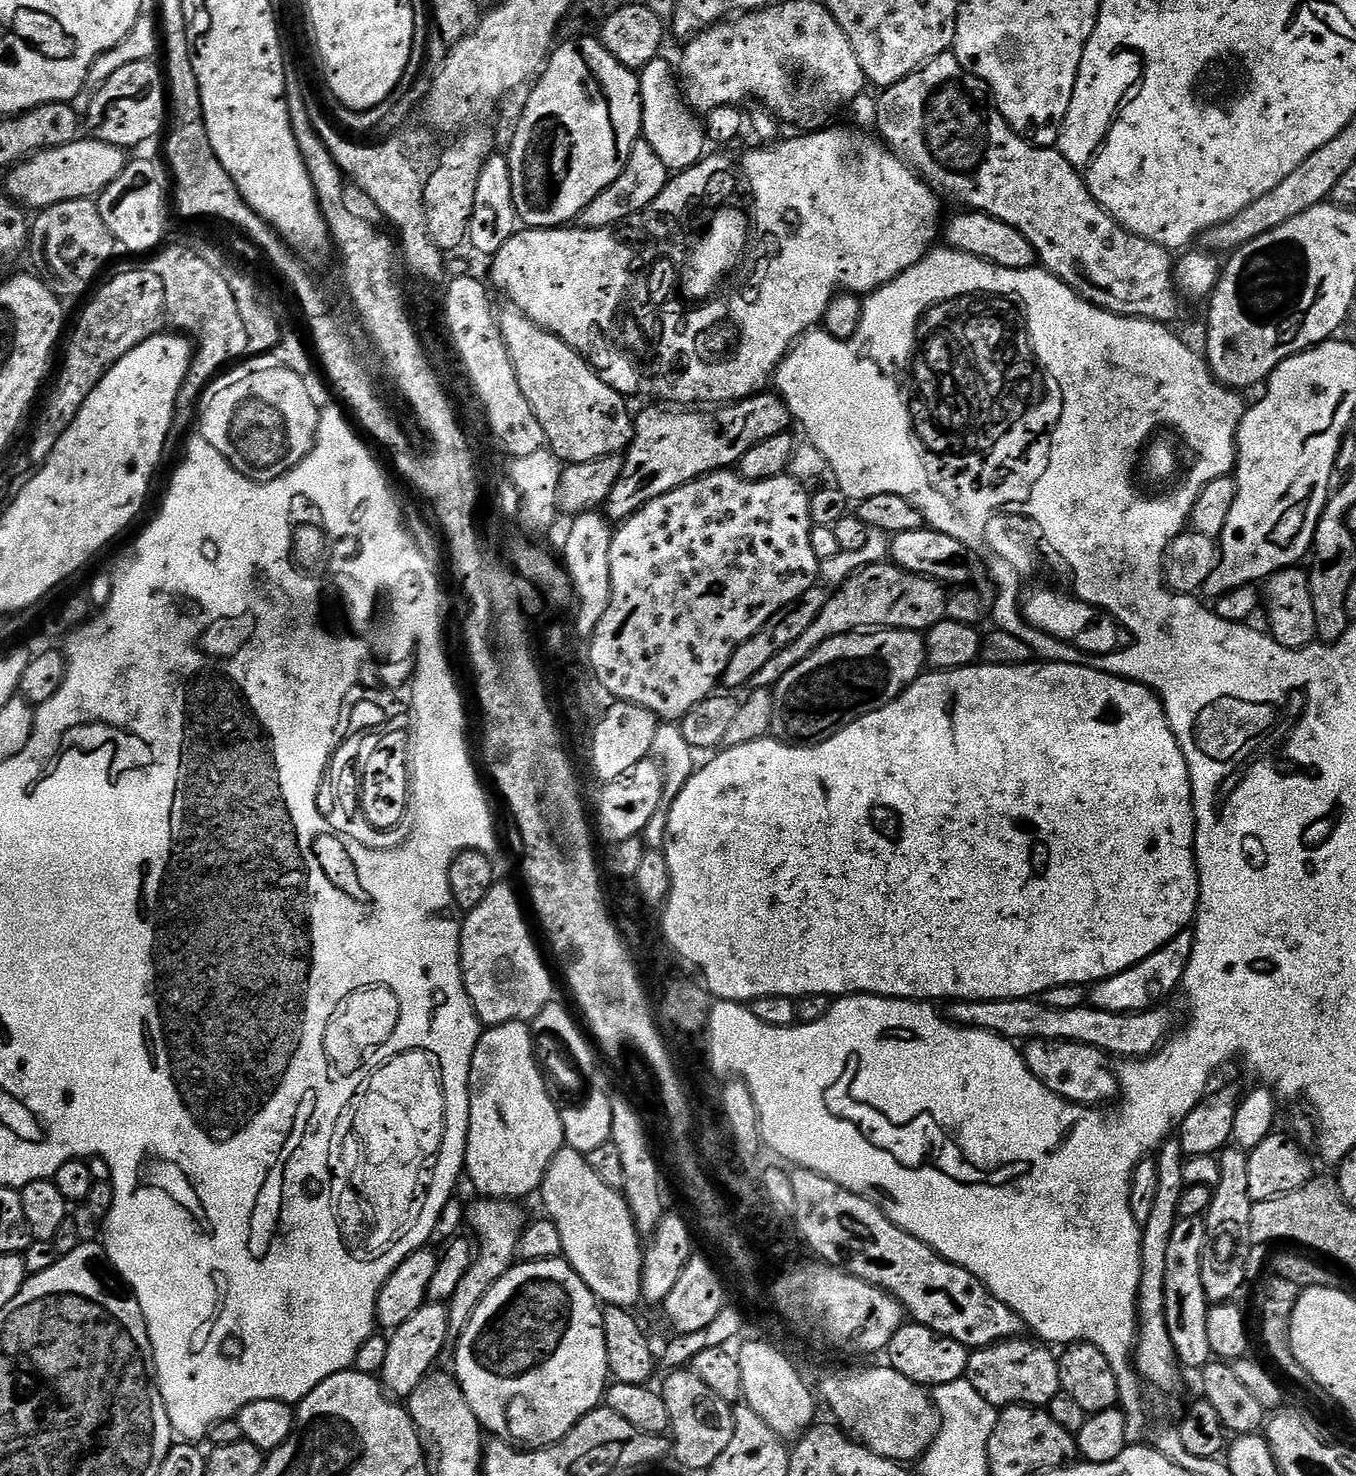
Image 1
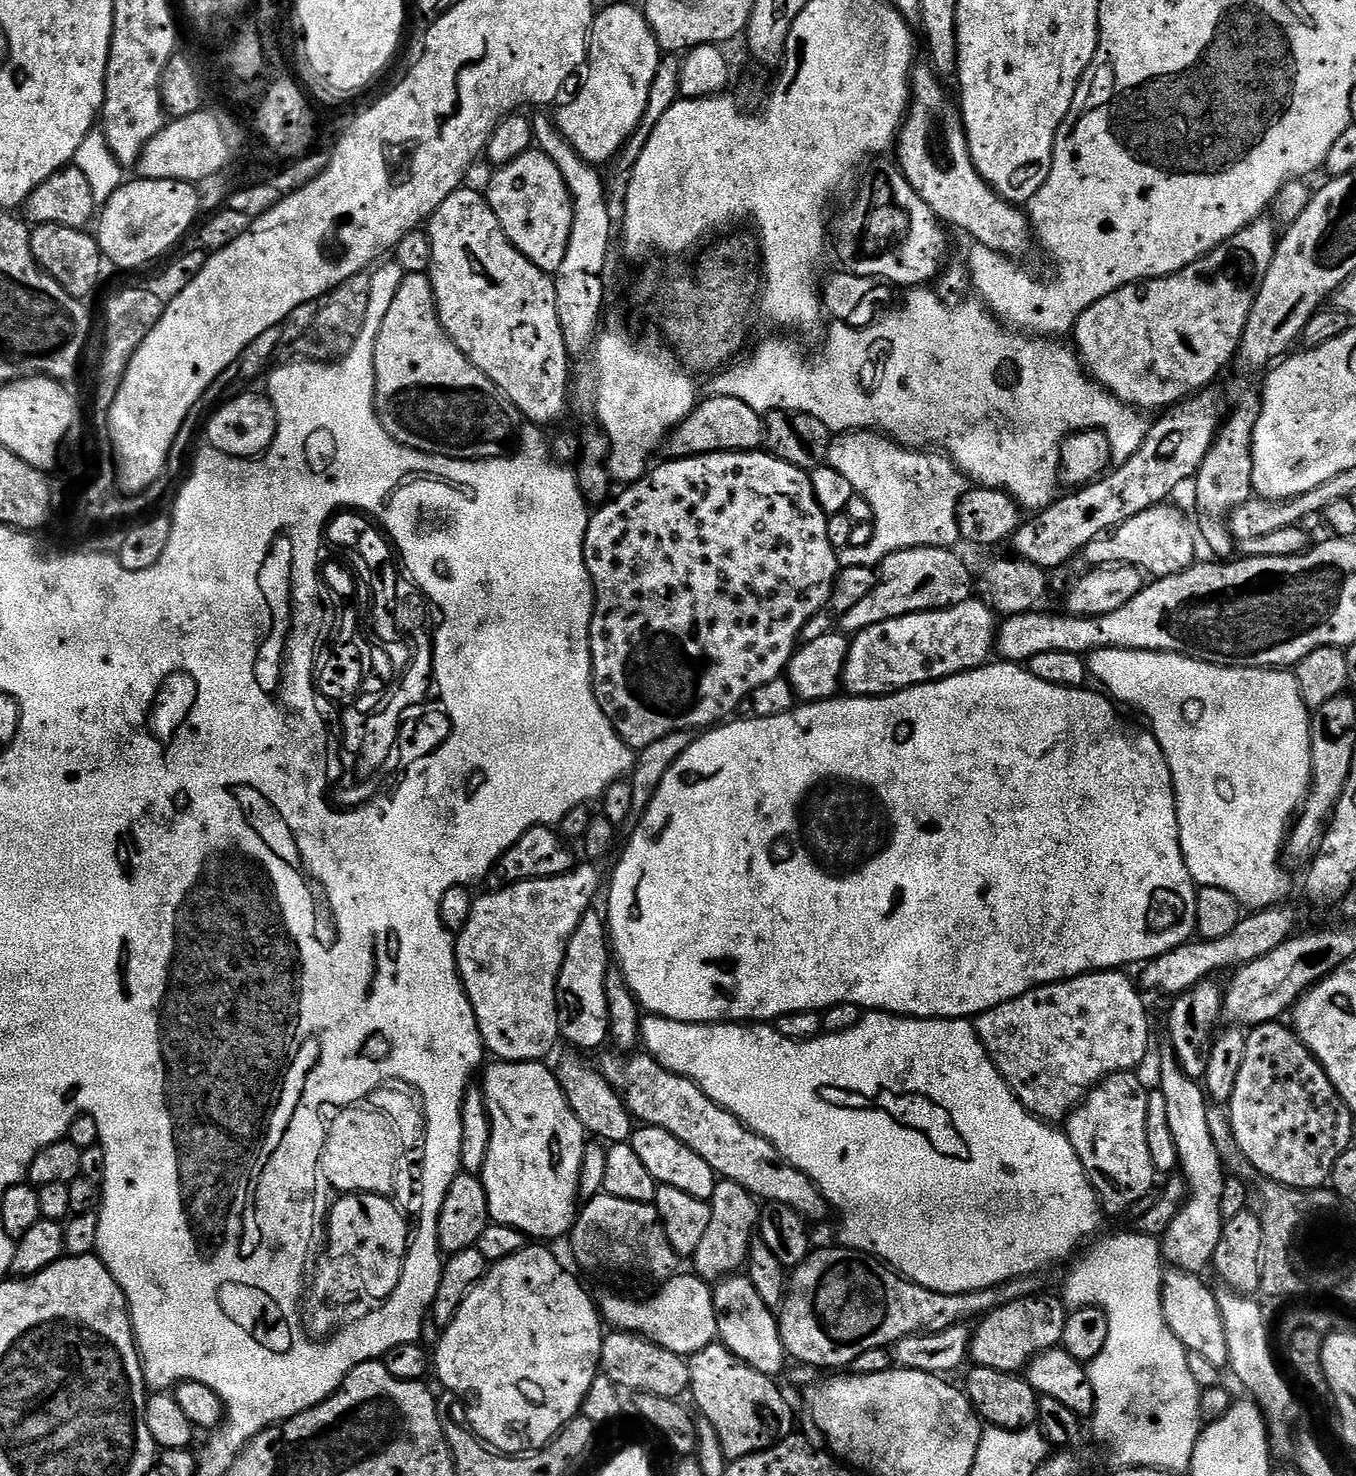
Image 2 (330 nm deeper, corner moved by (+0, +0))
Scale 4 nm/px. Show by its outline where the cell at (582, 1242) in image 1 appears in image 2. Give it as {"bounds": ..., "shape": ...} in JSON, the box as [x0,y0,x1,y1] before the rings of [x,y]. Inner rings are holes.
{"bounds":[598,1274,718,1358],"shape":[[[677,1274],[657,1288],[660,1289],[649,1300],[631,1300],[628,1296],[599,1297],[598,1307],[603,1323],[615,1331],[632,1332],[635,1336],[653,1340],[658,1346],[685,1358],[717,1343],[718,1318],[709,1281],[701,1280],[695,1274]]]}

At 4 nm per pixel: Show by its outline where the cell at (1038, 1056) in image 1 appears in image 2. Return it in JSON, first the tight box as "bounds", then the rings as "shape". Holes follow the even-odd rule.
{"bounds":[1066,1071,1158,1216],"shape":[[[1131,1071],[1108,1076],[1068,1113],[1066,1121],[1070,1146],[1074,1146],[1086,1170],[1101,1209],[1112,1216],[1131,1213],[1134,1202],[1157,1187],[1158,1173],[1150,1162],[1150,1146],[1146,1146],[1149,1089],[1136,1075]]]}

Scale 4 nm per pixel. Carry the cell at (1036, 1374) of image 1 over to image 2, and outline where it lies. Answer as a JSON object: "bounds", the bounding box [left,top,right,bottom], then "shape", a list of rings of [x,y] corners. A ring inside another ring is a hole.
{"bounds":[970,1294,1068,1374],"shape":[[[1037,1294],[1022,1302],[1010,1302],[1010,1306],[1002,1306],[983,1317],[975,1325],[976,1332],[974,1328],[970,1336],[971,1363],[978,1368],[1020,1374],[1035,1356],[1057,1347],[1062,1338],[1062,1330],[1066,1330],[1068,1312],[1059,1295],[1048,1295]]]}

